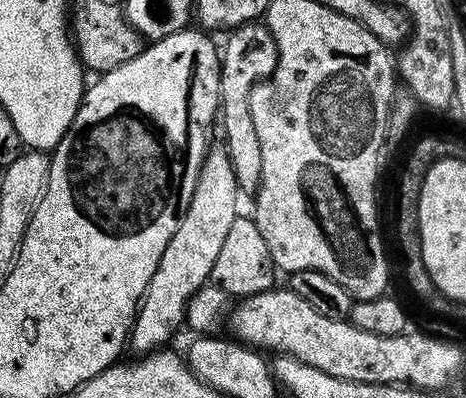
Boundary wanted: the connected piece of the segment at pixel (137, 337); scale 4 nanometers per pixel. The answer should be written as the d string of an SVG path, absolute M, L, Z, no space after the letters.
M208 149L207 159L204 160L201 172L197 176L197 188L193 188L193 200L183 213L177 232L173 232L173 240L169 240L169 245L161 256L161 264L157 272L153 272L153 280L149 280L149 288L139 304L139 313L135 315L135 322L131 326L130 349L139 350L135 352L150 352L166 347L170 343L167 341L174 336L175 329L184 325L187 317L187 301L203 286L208 285L213 263L221 253L221 244L225 240L225 235L229 233L233 220L240 213L239 198L241 199L241 191L233 176L233 168L226 149Z

